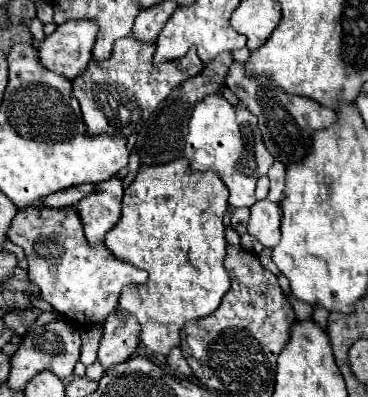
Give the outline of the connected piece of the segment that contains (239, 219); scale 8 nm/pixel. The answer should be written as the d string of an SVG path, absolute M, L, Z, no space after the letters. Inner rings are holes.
M244 207L244 209L234 209L234 211L230 213L230 219L232 219L232 229L234 229L234 231L238 231L240 235L242 235L242 233L246 233L248 215L250 215L250 211L248 211L246 207Z

